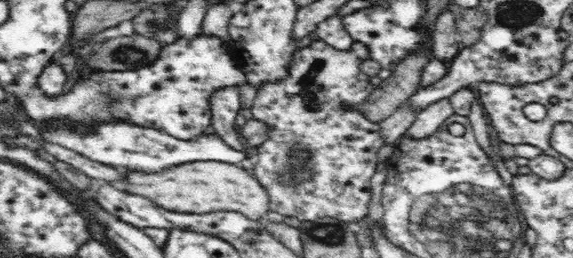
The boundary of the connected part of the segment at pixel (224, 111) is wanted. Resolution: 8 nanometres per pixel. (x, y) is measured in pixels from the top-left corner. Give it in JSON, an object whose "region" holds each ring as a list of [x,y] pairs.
{"region":[[[224,86],[214,90],[210,97],[211,125],[214,134],[223,138],[226,144],[241,152],[253,152],[248,149],[241,134],[234,129],[234,120],[240,111],[240,91],[236,86]]]}

